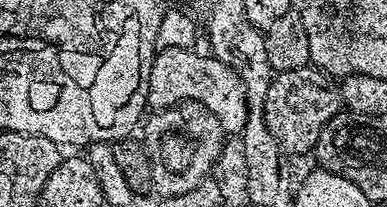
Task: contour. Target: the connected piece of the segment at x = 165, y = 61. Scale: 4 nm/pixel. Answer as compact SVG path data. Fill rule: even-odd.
M188 46L160 48L153 56L148 79L147 107L167 110L185 102L195 102L216 116L225 133L243 133L248 117L248 95L243 82L240 81L240 75L215 56L195 56L190 49Z

